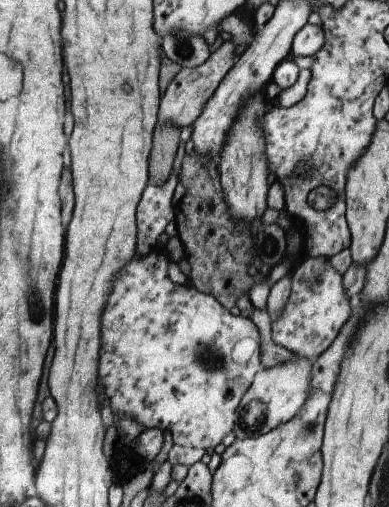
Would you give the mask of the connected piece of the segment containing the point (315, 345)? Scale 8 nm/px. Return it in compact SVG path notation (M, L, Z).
M309 257L291 271L292 287L282 314L272 322L275 344L289 352L315 360L337 338L341 327L352 311L350 298L344 289L343 275L333 266L329 257Z

